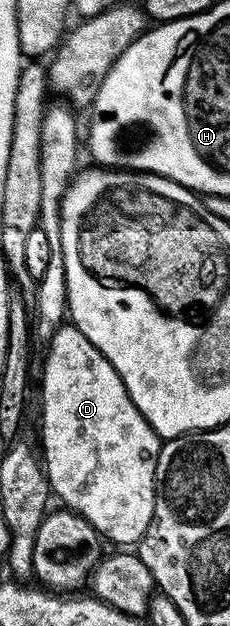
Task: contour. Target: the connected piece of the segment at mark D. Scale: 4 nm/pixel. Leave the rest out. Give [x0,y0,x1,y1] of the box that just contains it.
[41,323,163,546]

